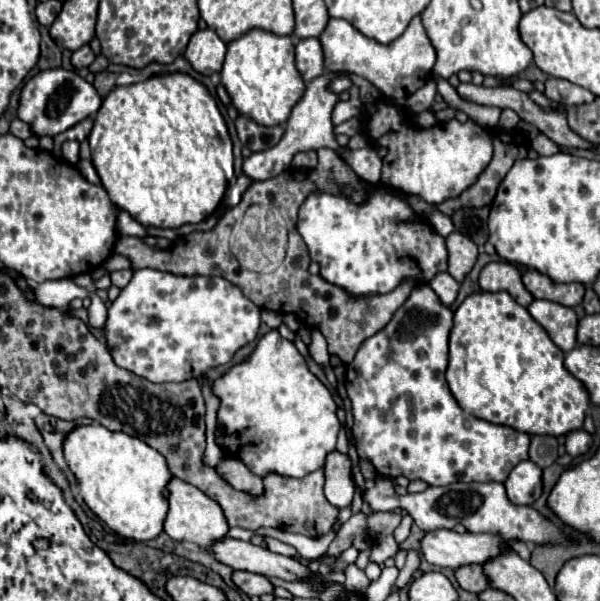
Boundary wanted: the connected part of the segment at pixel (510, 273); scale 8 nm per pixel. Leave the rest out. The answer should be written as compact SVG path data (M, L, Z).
M489 262L479 274L479 286L487 292L509 292L517 304L529 306L533 296L525 290L521 282L521 272L509 262Z

